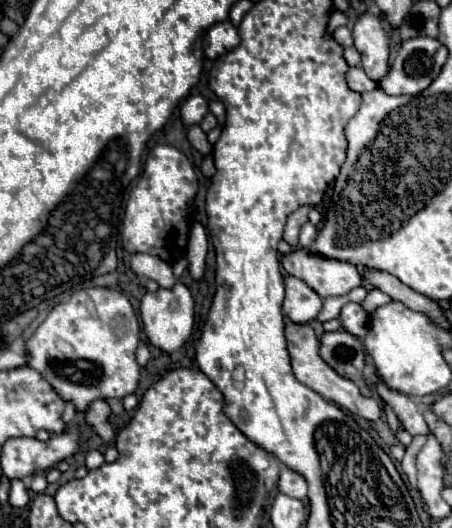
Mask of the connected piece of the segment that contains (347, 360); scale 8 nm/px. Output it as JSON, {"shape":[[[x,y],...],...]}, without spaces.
{"shape":[[[346,330],[326,332],[320,338],[320,358],[340,376],[360,382],[364,370],[364,346],[360,338]]]}

